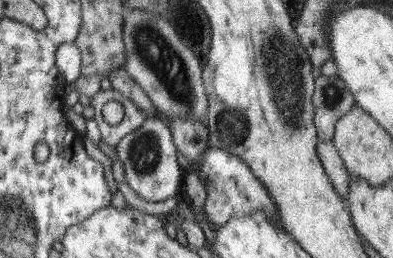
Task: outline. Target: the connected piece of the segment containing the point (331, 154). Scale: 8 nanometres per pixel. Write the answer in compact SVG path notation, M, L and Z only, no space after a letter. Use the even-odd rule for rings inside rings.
M319 139L315 148L325 172L333 183L334 191L340 195L340 199L348 199L351 175L344 165L344 160L340 157L335 143L333 140Z

